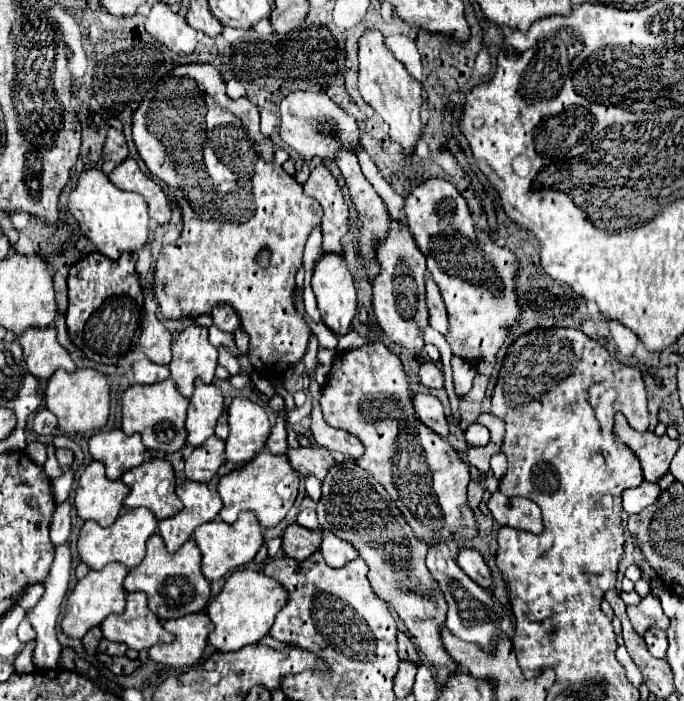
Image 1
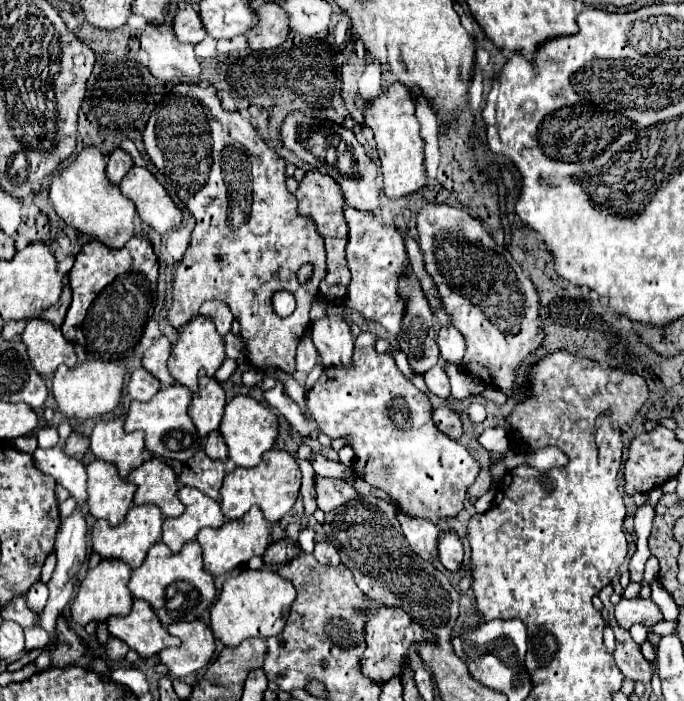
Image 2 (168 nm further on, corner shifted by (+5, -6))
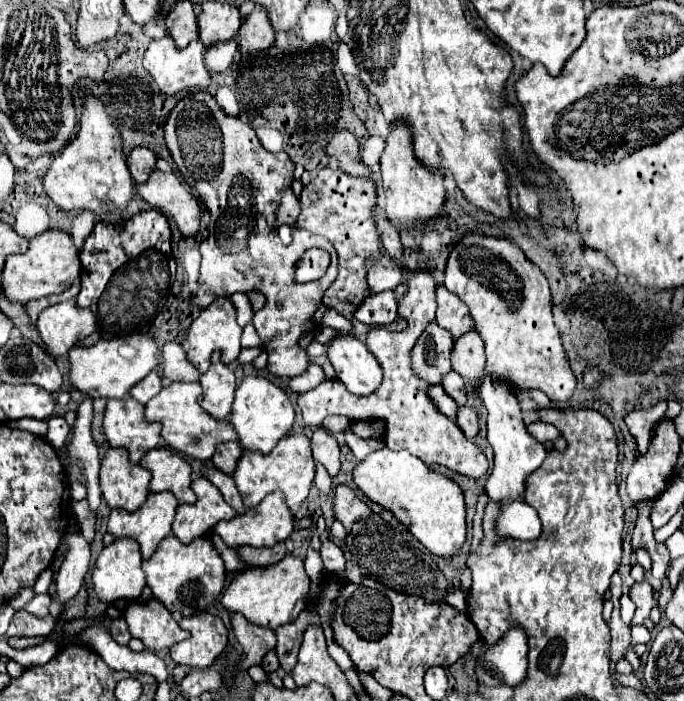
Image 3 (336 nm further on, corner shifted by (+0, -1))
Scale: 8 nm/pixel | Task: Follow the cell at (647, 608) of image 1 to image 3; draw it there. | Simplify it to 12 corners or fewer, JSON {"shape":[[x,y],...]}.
{"shape":[[647,581],[629,589],[631,601],[637,605],[631,625],[653,629],[649,611],[657,605],[653,589]]}

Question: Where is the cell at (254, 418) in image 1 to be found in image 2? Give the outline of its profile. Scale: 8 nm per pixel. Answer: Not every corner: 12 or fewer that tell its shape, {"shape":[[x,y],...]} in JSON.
{"shape":[[252,396],[226,404],[220,432],[236,466],[276,444],[278,416]]}

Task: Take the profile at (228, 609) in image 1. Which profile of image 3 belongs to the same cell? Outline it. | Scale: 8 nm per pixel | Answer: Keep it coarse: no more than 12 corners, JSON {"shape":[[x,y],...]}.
{"shape":[[303,559],[237,573],[221,605],[251,625],[293,623],[309,595]]}

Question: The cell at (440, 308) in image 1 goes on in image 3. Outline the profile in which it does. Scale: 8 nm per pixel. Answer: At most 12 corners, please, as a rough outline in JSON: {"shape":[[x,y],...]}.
{"shape":[[477,331],[453,343],[453,369],[465,381],[485,373],[485,351]]}

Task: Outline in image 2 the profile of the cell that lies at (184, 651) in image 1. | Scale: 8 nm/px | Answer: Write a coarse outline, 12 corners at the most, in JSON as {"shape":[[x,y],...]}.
{"shape":[[200,620],[176,622],[182,640],[158,654],[172,676],[184,678],[210,664],[216,640]]}

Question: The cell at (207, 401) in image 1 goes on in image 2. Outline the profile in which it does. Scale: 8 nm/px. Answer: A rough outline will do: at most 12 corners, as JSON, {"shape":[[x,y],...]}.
{"shape":[[200,372],[188,414],[200,438],[220,426],[224,388]]}

